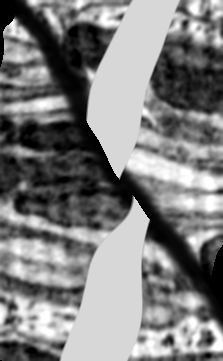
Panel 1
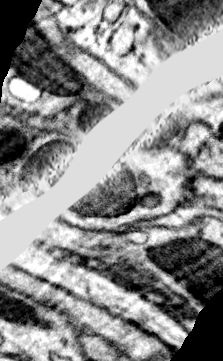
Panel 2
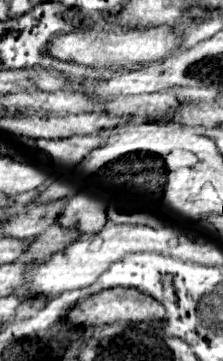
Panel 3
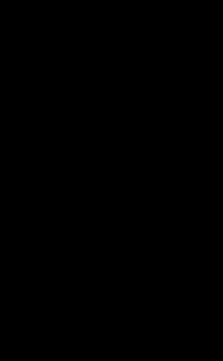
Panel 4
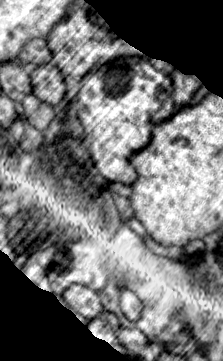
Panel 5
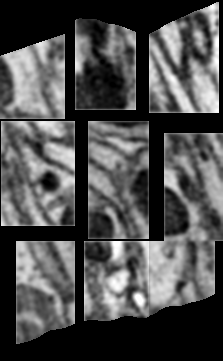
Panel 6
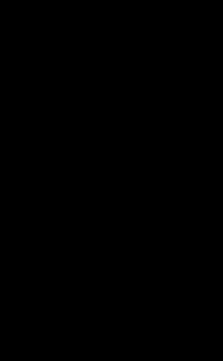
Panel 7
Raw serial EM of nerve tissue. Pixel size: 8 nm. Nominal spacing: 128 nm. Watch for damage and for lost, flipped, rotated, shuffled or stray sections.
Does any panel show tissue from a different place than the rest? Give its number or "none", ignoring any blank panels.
5

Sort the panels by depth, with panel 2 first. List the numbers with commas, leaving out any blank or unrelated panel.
2, 3, 6, 1

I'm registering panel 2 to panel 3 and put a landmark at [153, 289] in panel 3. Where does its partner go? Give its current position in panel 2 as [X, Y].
[138, 39]

